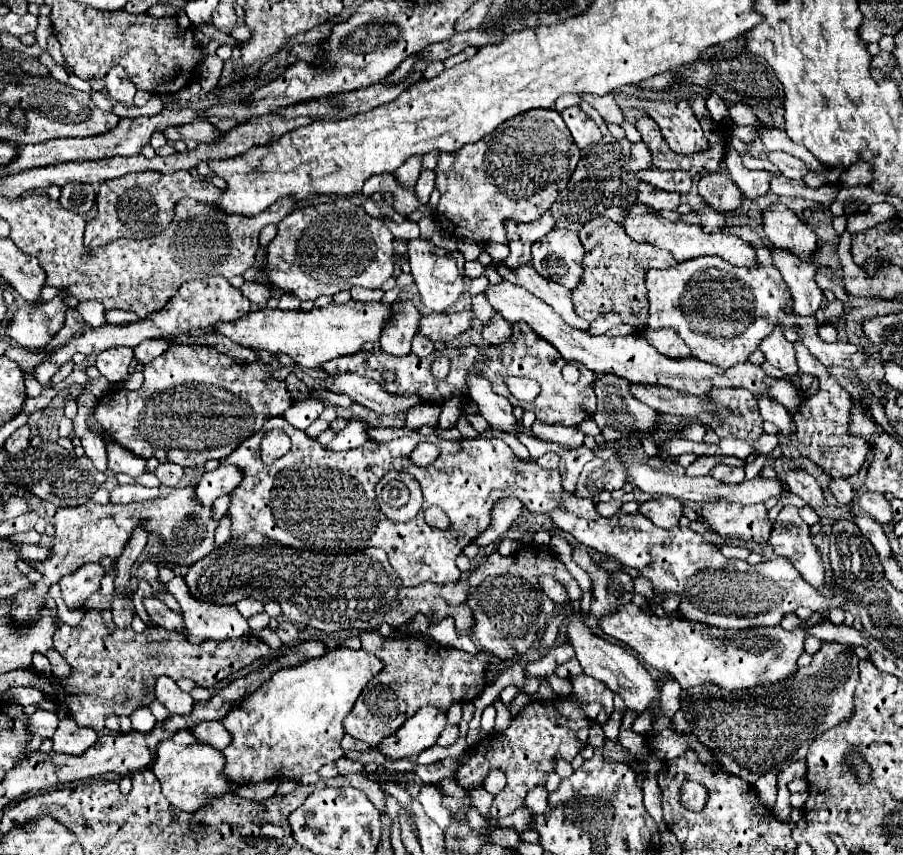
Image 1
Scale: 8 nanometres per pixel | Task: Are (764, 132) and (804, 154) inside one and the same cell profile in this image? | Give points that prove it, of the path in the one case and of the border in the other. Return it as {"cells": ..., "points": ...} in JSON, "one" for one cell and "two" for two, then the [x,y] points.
{"cells":"one","points":[[782,143]]}

